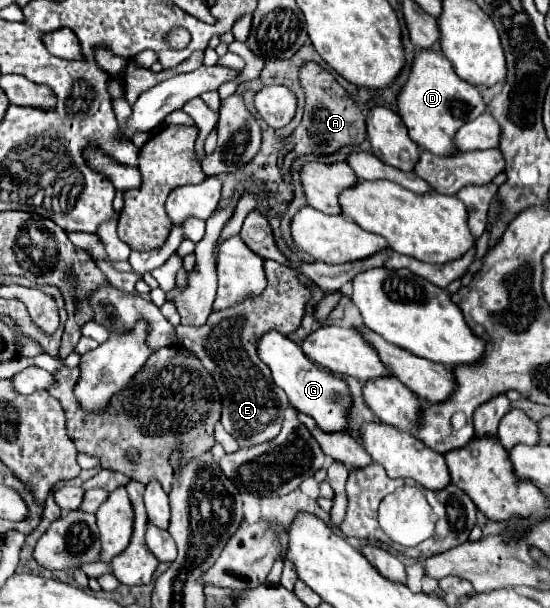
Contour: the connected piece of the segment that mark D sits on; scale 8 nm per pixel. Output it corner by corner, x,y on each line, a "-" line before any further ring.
416,48
410,66
410,76
398,94
398,114
402,116
410,138
432,154
452,154
452,138
456,130
468,120
480,116
486,108
482,94
476,86
456,78
452,64
436,48

